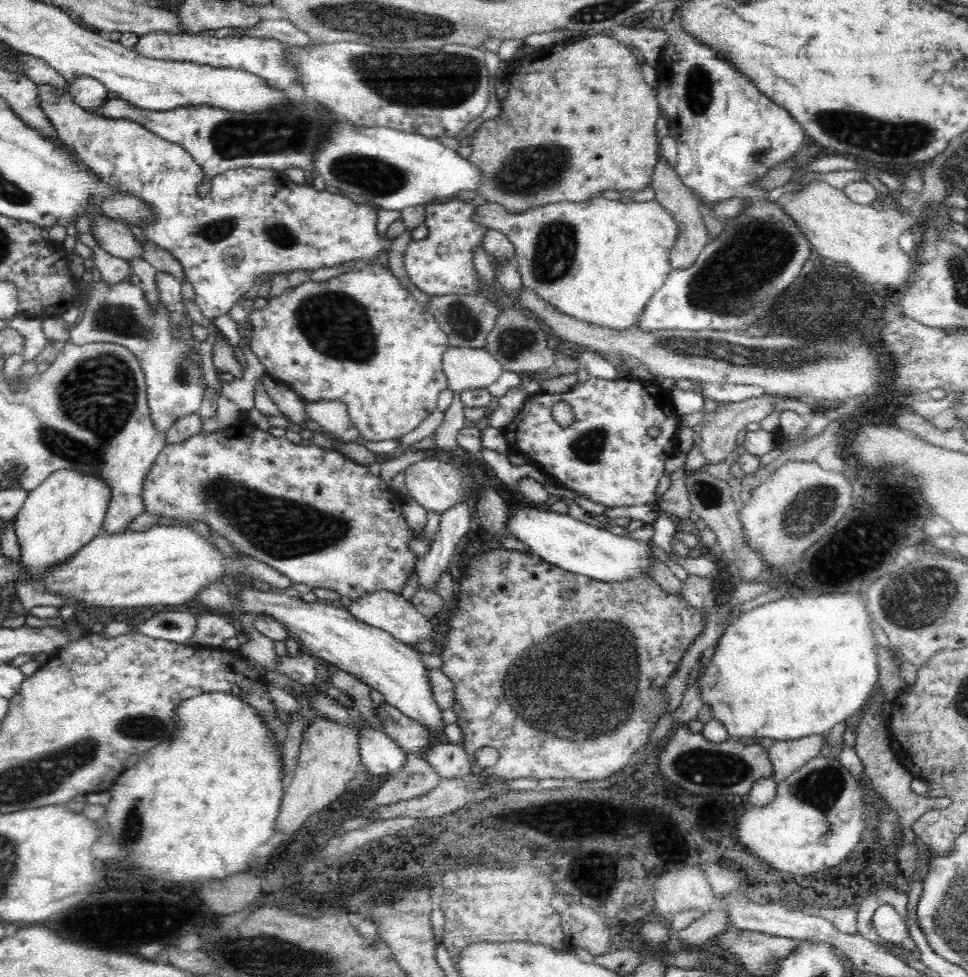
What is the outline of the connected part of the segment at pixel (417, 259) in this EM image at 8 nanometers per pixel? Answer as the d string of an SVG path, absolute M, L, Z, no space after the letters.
M443 200L425 205L426 217L423 222L428 227L428 236L422 240L412 239L404 253L404 266L410 277L411 284L432 296L446 296L446 294L476 294L482 292L482 279L480 279L474 265L474 248L482 246L484 234L488 227L484 223L476 222L474 212L476 205L460 200Z

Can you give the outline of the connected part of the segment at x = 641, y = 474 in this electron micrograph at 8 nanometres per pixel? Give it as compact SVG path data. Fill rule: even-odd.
M592 377L587 382L578 382L563 394L547 394L540 392L529 397L526 399L526 402L524 402L522 411L512 420L510 425L503 428L503 432L510 448L514 447L534 460L540 470L553 479L556 486L567 488L568 490L575 492L577 495L583 496L592 502L607 506L607 508L618 508L618 506L640 506L640 504L657 503L656 492L658 492L658 484L665 471L664 464L666 464L666 458L672 456L672 454L675 454L678 450L677 435L678 430L681 428L680 417L681 416L678 416L673 407L671 390L665 390L658 384L640 379L628 380L623 377L611 380ZM556 402L568 402L568 404L573 408L575 418L574 422L568 426L568 428L562 428L562 426L560 426L560 424L558 424L552 417L552 406L554 406ZM654 427L660 429L660 435L656 436L656 438L648 436L648 429Z

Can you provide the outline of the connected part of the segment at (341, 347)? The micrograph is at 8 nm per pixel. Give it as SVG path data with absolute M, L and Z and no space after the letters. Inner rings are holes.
M378 262L376 264L363 264L353 271L342 273L330 278L328 281L314 282L309 280L295 289L290 287L279 297L270 299L268 296L267 300L267 305L263 309L259 311L256 309L251 310L247 318L247 321L251 322L253 326L250 349L255 352L259 362L265 367L265 373L268 376L287 385L305 402L342 401L347 406L347 412L352 423L361 432L361 437L366 440L372 440L372 442L402 438L408 432L416 430L432 412L437 410L436 402L439 394L443 390L448 389L448 379L446 379L442 369L444 351L450 348L448 335L442 330L442 327L440 327L428 307L424 307L422 303L416 301L410 291L402 287L400 280L392 275L386 266L382 266Z

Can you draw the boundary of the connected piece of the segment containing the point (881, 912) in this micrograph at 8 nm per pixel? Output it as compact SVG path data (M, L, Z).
M881 903L872 919L873 928L884 940L898 943L900 947L908 949L916 960L921 960L921 952L910 937L905 921L890 904Z

